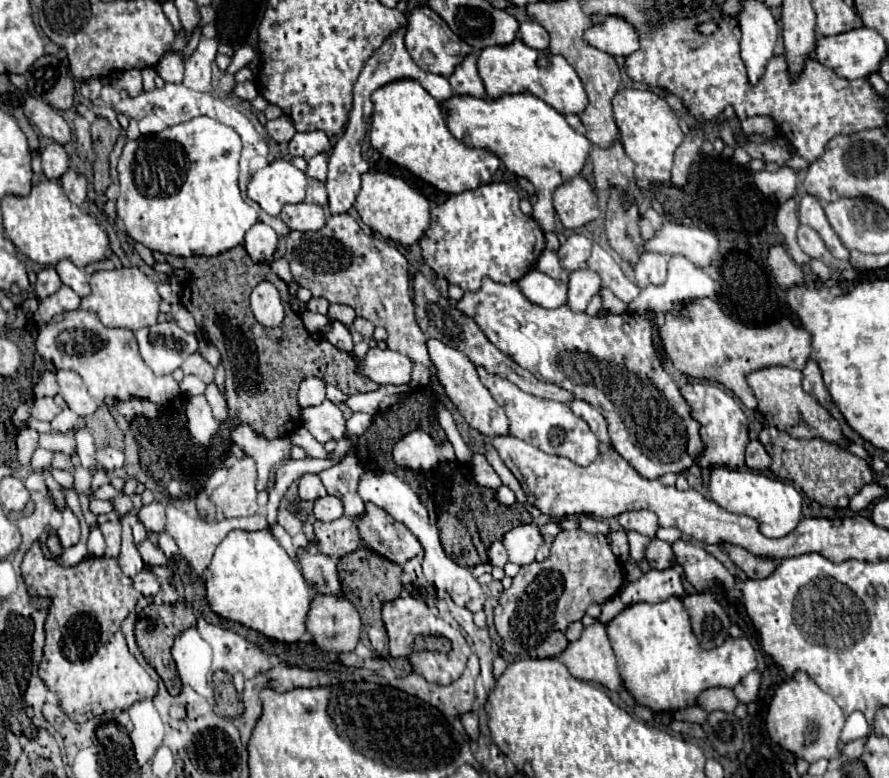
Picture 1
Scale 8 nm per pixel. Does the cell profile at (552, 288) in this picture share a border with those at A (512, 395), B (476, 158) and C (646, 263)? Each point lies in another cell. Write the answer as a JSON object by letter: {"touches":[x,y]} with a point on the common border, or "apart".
{"A":"apart","B":"apart","C":"apart"}

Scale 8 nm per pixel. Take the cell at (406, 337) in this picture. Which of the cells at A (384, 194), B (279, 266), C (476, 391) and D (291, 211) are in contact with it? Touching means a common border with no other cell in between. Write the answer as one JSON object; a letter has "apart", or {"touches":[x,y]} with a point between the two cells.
{"A":{"touches":[382,236]},"B":{"touches":[289,267]},"C":{"touches":[428,351]},"D":{"touches":[313,230]}}

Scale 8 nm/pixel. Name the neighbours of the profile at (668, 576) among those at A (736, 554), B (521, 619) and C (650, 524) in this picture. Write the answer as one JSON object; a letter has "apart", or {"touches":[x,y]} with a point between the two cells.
{"A":"apart","B":{"touches":[621,588]},"C":"apart"}

